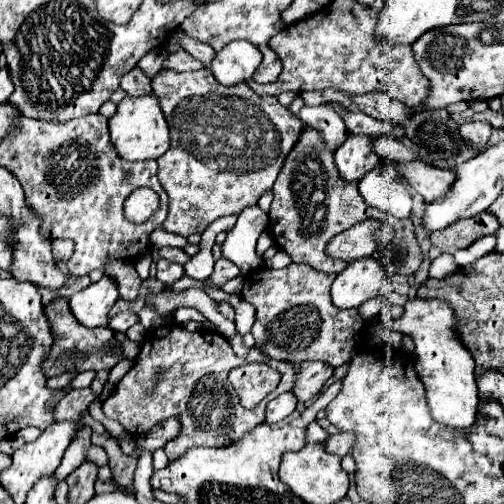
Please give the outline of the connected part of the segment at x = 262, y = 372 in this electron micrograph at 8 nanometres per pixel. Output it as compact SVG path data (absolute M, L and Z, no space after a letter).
M248 363L234 367L228 373L228 379L239 395L240 404L253 409L276 388L280 373L264 363Z

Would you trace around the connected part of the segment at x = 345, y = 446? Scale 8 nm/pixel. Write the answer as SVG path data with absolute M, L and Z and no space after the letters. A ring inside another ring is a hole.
M334 433L324 441L324 451L344 457L348 453L348 449L352 449L352 437L348 437L348 433Z

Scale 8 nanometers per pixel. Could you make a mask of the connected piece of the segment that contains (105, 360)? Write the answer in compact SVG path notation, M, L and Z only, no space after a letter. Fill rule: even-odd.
M58 299L52 305L48 305L46 315L50 319L52 333L56 335L50 357L44 363L44 371L48 377L56 377L56 375L62 375L68 371L90 371L90 369L92 371L102 371L102 369L110 371L118 361L136 359L140 353L140 345L130 341L124 333L112 331L110 327L96 327L96 329L82 327L78 321L74 321L66 299Z

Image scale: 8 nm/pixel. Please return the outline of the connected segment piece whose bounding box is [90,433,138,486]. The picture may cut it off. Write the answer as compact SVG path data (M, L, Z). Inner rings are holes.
M92 433L90 439L92 439L92 445L104 447L104 451L108 455L108 465L112 469L112 479L121 486L133 485L138 459L124 455L118 441L114 441L114 437L110 437L108 433L104 433L104 435Z

